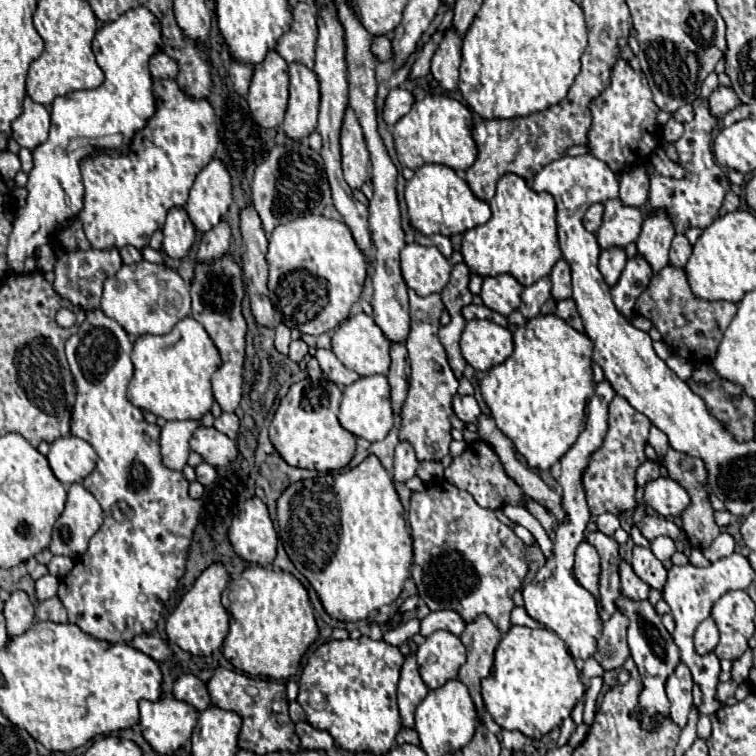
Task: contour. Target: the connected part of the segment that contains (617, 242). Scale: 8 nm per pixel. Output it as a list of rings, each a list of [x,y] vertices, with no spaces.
[[[619,198],[607,200],[603,226],[597,234],[599,246],[627,246],[629,242],[635,242],[643,220],[645,214],[641,208],[625,206]]]

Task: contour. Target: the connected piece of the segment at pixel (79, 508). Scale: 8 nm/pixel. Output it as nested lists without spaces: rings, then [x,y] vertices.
[[[79,482],[69,486],[65,510],[55,522],[51,552],[79,558],[87,550],[89,538],[103,524],[103,510],[95,496]]]

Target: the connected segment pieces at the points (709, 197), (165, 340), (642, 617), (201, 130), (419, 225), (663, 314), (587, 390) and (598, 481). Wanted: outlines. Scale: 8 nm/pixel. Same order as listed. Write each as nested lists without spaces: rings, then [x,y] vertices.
[[[697,98],[693,106],[695,106],[695,118],[693,122],[685,124],[683,136],[675,142],[679,162],[685,166],[687,174],[683,180],[651,176],[651,194],[647,204],[649,210],[667,208],[675,216],[675,228],[679,234],[683,234],[693,226],[707,228],[719,216],[721,202],[725,198],[725,192],[729,190],[727,174],[721,170],[721,166],[715,162],[711,154],[711,132],[715,126],[715,118],[709,112],[709,102],[705,98]]]
[[[191,316],[179,320],[171,334],[139,336],[131,360],[135,372],[129,382],[127,398],[133,406],[163,416],[165,420],[199,420],[211,410],[211,374],[221,366],[221,356],[205,328]]]
[[[623,592],[615,600],[615,606],[627,616],[629,628],[627,628],[627,644],[631,658],[637,666],[639,678],[641,678],[641,694],[639,694],[639,710],[635,712],[637,722],[643,730],[653,732],[657,730],[657,718],[669,718],[669,700],[665,694],[665,682],[673,674],[673,670],[679,664],[679,648],[675,646],[671,634],[665,630],[661,616],[655,612],[655,608],[649,604],[649,600],[631,600]]]
[[[153,80],[153,94],[155,94],[155,114],[133,136],[127,154],[123,156],[95,154],[83,160],[81,164],[85,198],[79,220],[83,222],[87,240],[97,250],[107,250],[115,246],[123,248],[127,244],[135,246],[137,250],[149,246],[151,234],[163,228],[167,210],[171,210],[171,206],[185,206],[195,176],[216,152],[217,126],[215,126],[215,112],[209,100],[205,98],[195,100],[193,96],[185,94],[175,80]]]
[[[423,164],[415,170],[415,176],[405,186],[405,200],[409,206],[411,226],[421,234],[463,234],[491,218],[491,208],[487,202],[479,200],[469,184],[449,166],[443,164]]]
[[[667,264],[661,272],[657,272],[643,294],[635,300],[635,310],[649,318],[653,326],[661,332],[663,342],[677,354],[685,356],[691,362],[709,362],[717,354],[717,346],[723,338],[725,328],[731,324],[737,306],[725,300],[701,300],[697,298],[687,282],[687,274],[683,268]]]
[[[537,314],[535,318],[527,320],[523,326],[515,328],[513,342],[513,354],[505,362],[493,366],[481,380],[481,394],[499,430],[503,430],[503,434],[513,440],[527,464],[531,468],[549,470],[553,464],[561,460],[561,456],[573,446],[573,442],[585,428],[585,406],[595,386],[591,370],[593,342],[587,334],[577,332],[557,314]]]
[[[615,396],[609,404],[609,430],[603,440],[603,448],[593,454],[585,474],[583,488],[587,504],[593,516],[603,512],[629,512],[635,508],[635,468],[645,460],[645,442],[651,422],[645,414],[637,412],[623,396]]]

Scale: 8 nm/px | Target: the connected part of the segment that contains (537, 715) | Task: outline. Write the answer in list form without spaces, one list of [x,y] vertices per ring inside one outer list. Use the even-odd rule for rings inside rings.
[[[511,626],[495,648],[491,674],[481,680],[487,712],[505,730],[519,730],[529,738],[541,738],[557,728],[583,698],[585,686],[563,640],[549,628],[531,630]]]

